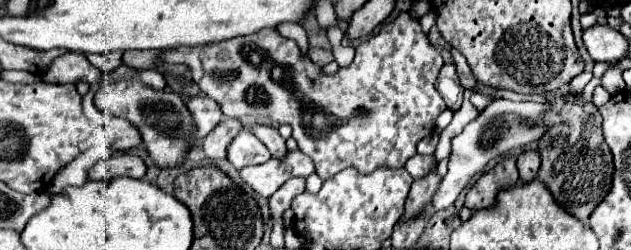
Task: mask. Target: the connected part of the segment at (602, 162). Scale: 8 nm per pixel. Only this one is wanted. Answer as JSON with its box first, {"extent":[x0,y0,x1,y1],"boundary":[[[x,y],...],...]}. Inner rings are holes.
{"extent":[537,105,613,221],"boundary":[[[563,105],[563,117],[567,119],[565,125],[553,125],[547,133],[539,139],[539,153],[541,153],[541,169],[537,179],[547,185],[555,201],[579,221],[589,219],[595,211],[595,205],[607,197],[611,191],[613,181],[613,157],[603,141],[601,131],[601,113],[595,105]]]}

